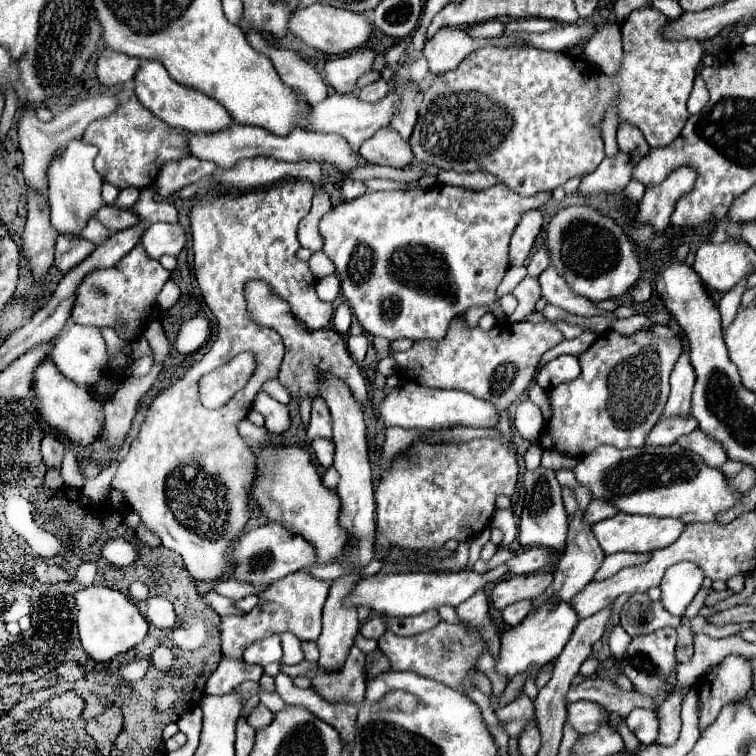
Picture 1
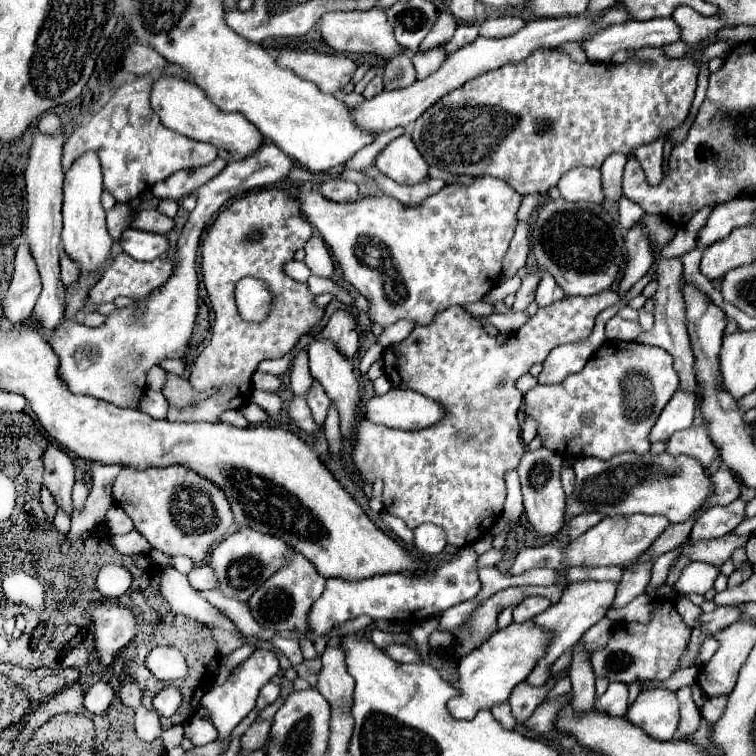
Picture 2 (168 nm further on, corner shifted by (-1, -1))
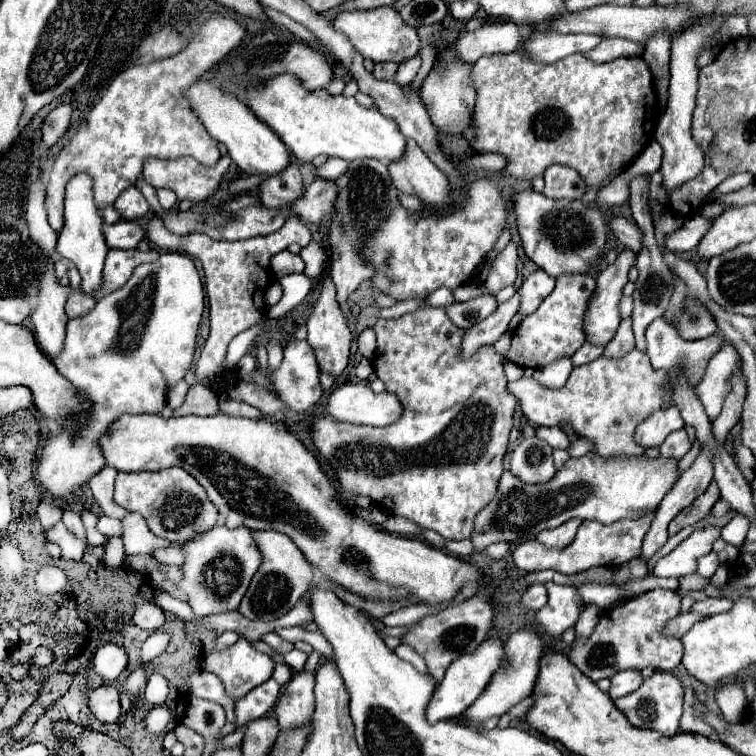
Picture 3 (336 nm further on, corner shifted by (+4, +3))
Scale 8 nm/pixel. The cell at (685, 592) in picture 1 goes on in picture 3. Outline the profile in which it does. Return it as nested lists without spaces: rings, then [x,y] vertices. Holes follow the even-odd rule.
[[[709,552],[709,554],[705,554],[705,556],[701,556],[697,560],[697,574],[703,576],[703,578],[711,578],[715,574],[717,566],[719,566],[717,554],[715,552]]]

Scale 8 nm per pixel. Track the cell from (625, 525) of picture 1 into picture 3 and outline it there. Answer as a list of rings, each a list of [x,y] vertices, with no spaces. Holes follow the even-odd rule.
[[[641,516],[637,520],[617,520],[613,524],[601,524],[597,520],[585,520],[579,526],[579,532],[575,540],[565,548],[547,548],[539,544],[537,540],[525,540],[521,542],[513,552],[513,562],[523,572],[535,572],[535,570],[557,570],[561,574],[577,574],[585,572],[593,566],[619,566],[633,558],[637,558],[637,552],[641,550],[641,540],[645,532],[649,530],[649,516]]]

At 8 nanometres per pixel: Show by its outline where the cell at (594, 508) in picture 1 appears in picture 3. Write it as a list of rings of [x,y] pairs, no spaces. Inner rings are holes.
[[[579,518],[567,520],[565,524],[561,524],[561,526],[557,526],[557,528],[539,532],[539,534],[537,534],[537,540],[539,540],[541,544],[549,546],[549,548],[563,548],[563,546],[567,546],[567,544],[573,542],[579,524],[581,524]]]

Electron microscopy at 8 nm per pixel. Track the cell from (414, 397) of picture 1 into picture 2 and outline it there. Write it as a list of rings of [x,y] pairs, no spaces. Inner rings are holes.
[[[390,390],[384,396],[372,396],[366,402],[364,418],[374,424],[402,430],[422,430],[442,418],[438,402],[414,390]]]

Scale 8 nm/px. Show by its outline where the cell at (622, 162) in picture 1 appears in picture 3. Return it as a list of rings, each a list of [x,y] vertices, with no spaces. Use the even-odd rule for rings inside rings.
[[[557,166],[545,170],[545,190],[543,194],[549,198],[581,198],[587,192],[587,184],[581,178],[581,174],[569,166]]]

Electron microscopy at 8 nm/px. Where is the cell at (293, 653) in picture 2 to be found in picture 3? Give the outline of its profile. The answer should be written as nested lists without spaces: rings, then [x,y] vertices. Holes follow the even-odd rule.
[[[269,632],[269,634],[265,634],[265,636],[261,636],[261,640],[263,642],[267,642],[275,652],[279,652],[279,654],[287,654],[287,652],[291,652],[293,650],[293,644],[291,642],[287,642],[287,640],[283,640],[283,638],[279,638],[277,634],[273,634],[273,632]]]

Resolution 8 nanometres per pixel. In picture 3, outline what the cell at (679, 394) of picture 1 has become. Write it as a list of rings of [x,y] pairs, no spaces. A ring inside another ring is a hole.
[[[669,406],[667,410],[655,410],[653,414],[649,414],[635,430],[635,442],[641,444],[643,448],[649,448],[649,446],[661,446],[663,440],[683,428],[683,420],[681,420],[681,414],[677,412],[675,406]]]

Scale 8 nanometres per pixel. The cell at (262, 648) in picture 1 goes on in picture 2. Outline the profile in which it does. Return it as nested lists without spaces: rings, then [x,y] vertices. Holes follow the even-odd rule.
[[[256,650],[246,662],[238,664],[228,682],[222,684],[220,688],[212,688],[208,690],[204,696],[202,696],[202,706],[208,710],[210,714],[210,720],[212,724],[218,728],[218,740],[224,740],[228,738],[228,734],[254,710],[254,704],[256,704],[256,698],[258,698],[258,692],[262,690],[264,684],[268,684],[276,674],[280,672],[280,666],[278,666],[278,660],[272,652],[268,650]]]

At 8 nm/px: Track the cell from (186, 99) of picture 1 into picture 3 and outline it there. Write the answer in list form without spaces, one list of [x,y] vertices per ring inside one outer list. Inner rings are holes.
[[[201,80],[201,82],[193,84],[191,88],[187,88],[185,98],[187,98],[193,114],[201,120],[201,124],[209,132],[209,136],[213,140],[225,144],[233,164],[239,166],[243,172],[275,176],[287,168],[289,150],[285,148],[285,144],[281,144],[277,134],[273,134],[267,124],[261,124],[261,120],[257,120],[237,96],[225,94],[211,82]]]

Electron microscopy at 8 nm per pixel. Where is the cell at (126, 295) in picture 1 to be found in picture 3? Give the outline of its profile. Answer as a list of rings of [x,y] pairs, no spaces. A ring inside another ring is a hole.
[[[151,248],[149,252],[141,250],[109,250],[103,270],[103,288],[105,290],[117,290],[121,288],[133,274],[133,270],[139,264],[155,262],[159,258],[159,252]]]

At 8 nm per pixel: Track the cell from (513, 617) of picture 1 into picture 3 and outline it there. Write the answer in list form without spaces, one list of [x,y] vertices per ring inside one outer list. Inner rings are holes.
[[[543,584],[529,586],[521,596],[521,606],[529,610],[539,610],[545,606],[545,602],[547,602],[547,590]]]

